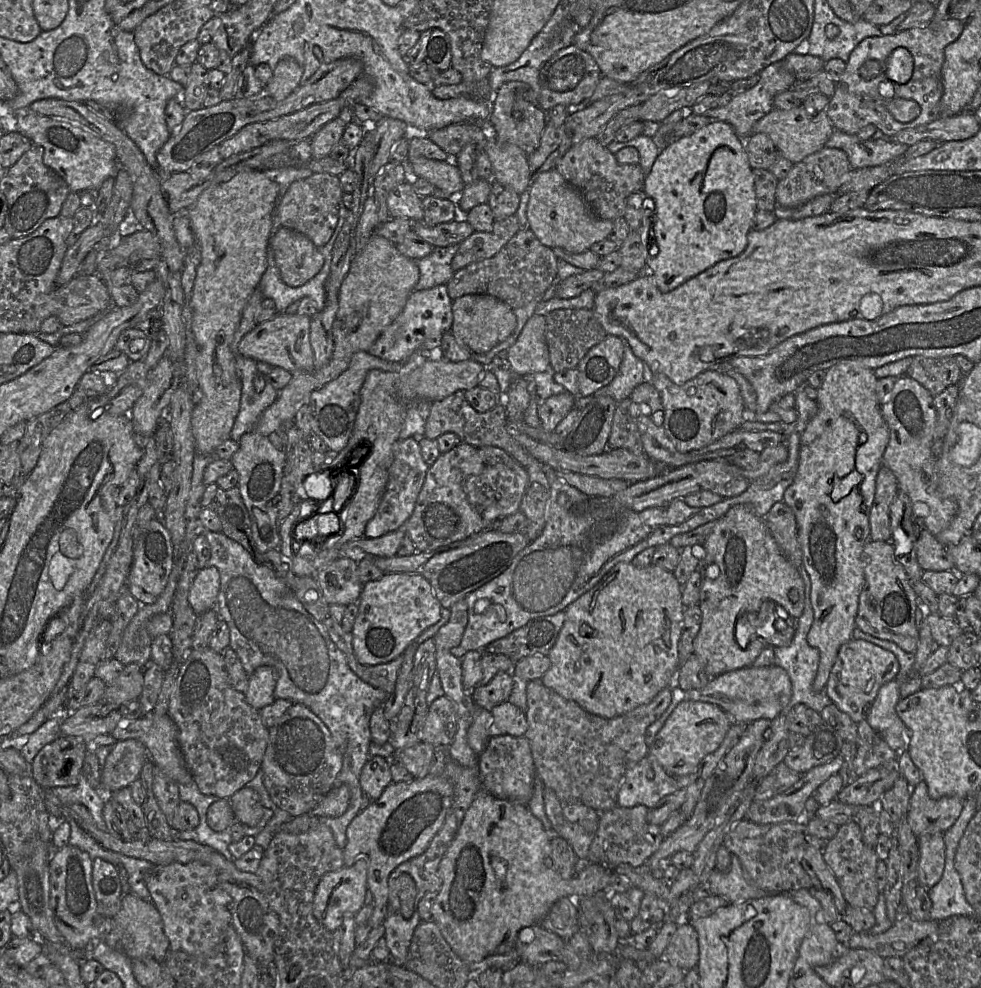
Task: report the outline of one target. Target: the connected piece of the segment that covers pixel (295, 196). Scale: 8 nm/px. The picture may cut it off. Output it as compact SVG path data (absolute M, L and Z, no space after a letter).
M313 173L308 178L293 182L279 203L278 215L281 226L305 235L317 247L324 246L337 226L343 193L339 176L329 173Z

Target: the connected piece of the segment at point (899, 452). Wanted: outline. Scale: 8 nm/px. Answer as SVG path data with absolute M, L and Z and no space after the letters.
M903 375L897 378L889 397L881 403L881 413L889 429L883 465L894 473L899 489L909 497L914 516L936 536L950 525L958 512L958 504L955 499L939 496L936 487L937 458L931 452L937 420L934 396L916 380Z

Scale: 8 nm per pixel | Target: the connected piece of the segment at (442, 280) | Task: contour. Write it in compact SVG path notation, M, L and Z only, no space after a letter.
M459 244L434 247L426 257L414 260L419 268L419 280L414 290L425 290L447 284L455 273L452 269L452 260L458 249Z

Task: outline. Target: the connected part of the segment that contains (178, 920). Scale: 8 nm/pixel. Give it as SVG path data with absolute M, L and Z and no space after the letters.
M193 861L187 864L174 862L158 866L146 877L151 902L158 910L169 949L197 955L213 949L226 928L231 925L232 898L223 890L217 870Z

